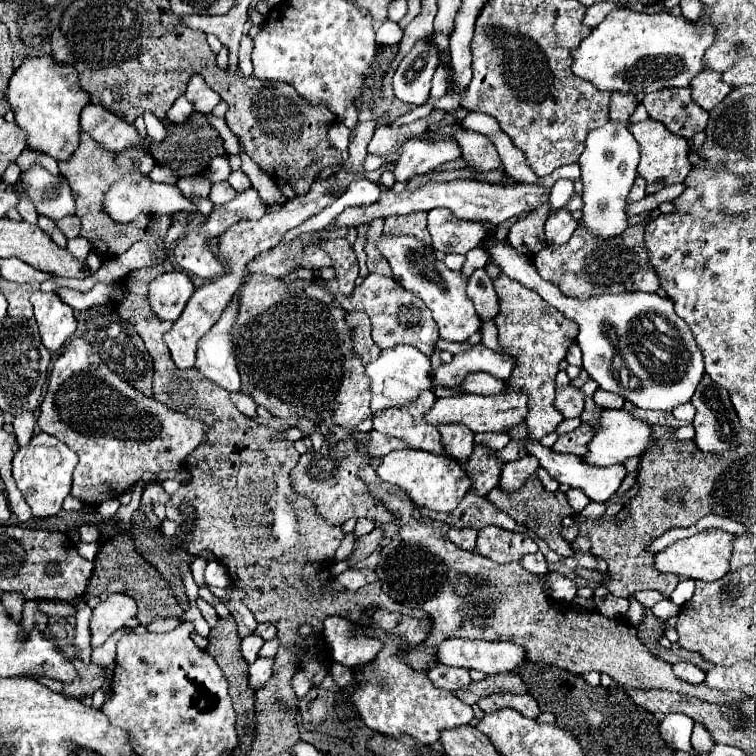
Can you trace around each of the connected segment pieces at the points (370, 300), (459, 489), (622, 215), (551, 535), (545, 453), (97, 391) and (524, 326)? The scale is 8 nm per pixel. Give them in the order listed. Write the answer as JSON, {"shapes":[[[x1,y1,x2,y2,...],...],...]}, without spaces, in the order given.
{"shapes":[[[371,273,361,285,355,287,355,291,351,295,344,295,339,291,336,279,328,280,327,285,329,285,335,299,347,311,367,313,367,317,371,321,373,341,381,349,389,349,389,347,405,343,405,345,417,347,425,355,433,355,439,333,437,333,437,327,433,323,431,311,417,295,413,295,411,291,403,291,403,287,399,287,399,283,395,283,391,277]],[[401,449,387,453,381,459,381,465,377,467,377,475,383,481,407,491,409,499,417,507,427,507,431,511,443,511,443,513,453,511,471,489,471,479,457,461,453,461,447,455,435,455,421,449]],[[611,121,587,135,585,151,579,157,583,181,583,217,581,223,597,237,615,237,627,229,627,193,637,177,639,145,629,133,627,123]],[[531,475,531,477,523,483,521,489,513,491,513,493,507,493,507,491,495,487,493,491,489,491,487,497,489,497,491,503,495,503,501,511,505,511,507,515,511,515,517,523,527,525,531,531,535,531,539,537,543,537,543,541,547,541,549,547,551,547,555,553,559,553,559,555,563,555,563,557,573,555,571,545,569,545,565,539,561,539,561,535,559,535,561,519,563,519,565,515,573,515,573,509,571,509,571,505,567,503,567,497,565,497,561,491,555,491,555,493,547,491,547,489,539,483,539,477,537,477,537,475]],[[527,443,525,445,527,453,535,455,541,463,543,469,547,469,547,473,557,481,557,483,563,483,563,485,569,485,573,489,581,489,591,501,607,501,611,499,617,489,621,487,621,481,627,475,625,465,619,463,619,465,609,465,609,467,595,467,595,465,589,465,583,457,579,455,567,455,567,453,555,453,547,447,543,447,541,443]],[[71,339,65,351,57,357,51,377,49,389,41,403,41,413,37,419,41,431,57,437,69,449,79,455,79,463,73,473,73,487,71,495,85,505,101,505,107,499,117,499,119,495,127,493,143,473,159,473,169,469,179,469,183,459,203,441,205,429,203,423,191,419,187,415,175,413,169,407,161,405,153,397,143,395,123,379,119,379,95,351,89,347,85,339]],[[499,275,493,279,497,297,499,297,499,313,493,319,499,329,499,345,517,359,515,375,511,375,511,387,527,387,531,395,531,411,525,419,529,441,539,441,547,433,553,433,555,427,563,421,563,415,553,407,555,395,555,375,559,373,559,363,565,359,567,349,575,343,575,335,579,331,577,323,567,319,555,307,549,307,533,289,523,287,507,275]]]}

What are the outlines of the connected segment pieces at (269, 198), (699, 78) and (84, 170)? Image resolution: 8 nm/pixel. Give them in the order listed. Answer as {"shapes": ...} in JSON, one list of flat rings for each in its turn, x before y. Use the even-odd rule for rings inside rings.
{"shapes":[[[241,145,241,153,239,153,239,155,241,155,241,161,243,161,241,169,243,169,243,173,251,179,253,189,257,189,257,193,261,195,261,199,263,199,265,203,283,203,283,201,285,201,285,197,283,197,281,189,277,187,275,179,273,179,273,177,269,177,267,173,259,171,259,167,253,163,253,159,249,159,249,157,247,157,247,153,245,153,243,145]],[[703,69,699,75,695,75,695,79,691,81,691,89,693,101,699,103,705,111,711,111,711,107,721,103,733,91,731,85,723,83,721,73,711,69]],[[83,133,79,149,73,153,73,157,69,161,61,161,59,169,61,169,61,175,69,181,71,189,77,195,77,211,75,211,75,215,81,219,81,235,85,239,89,239,89,241,91,239,103,239,109,245,109,253,123,253,133,243,143,239,145,227,147,227,151,217,149,215,139,215,139,219,135,219,131,223,125,223,125,225,119,225,103,211,101,205,103,205,103,195,107,193,107,187,111,183,115,183,125,173,125,167,115,165,113,157,115,157,113,151,103,149,95,139,91,139,87,133]]]}

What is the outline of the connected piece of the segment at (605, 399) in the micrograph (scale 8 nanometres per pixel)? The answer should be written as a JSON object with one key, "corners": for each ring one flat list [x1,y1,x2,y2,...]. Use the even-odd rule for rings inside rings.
{"corners":[[597,389,595,395,593,395,593,399,595,399,595,403,597,403,599,407,603,407,603,409,607,409,607,407,617,409,617,407,623,407,623,403,625,403,623,397,619,397,619,395,615,395,615,393,609,393,609,391,603,391,603,389]]}

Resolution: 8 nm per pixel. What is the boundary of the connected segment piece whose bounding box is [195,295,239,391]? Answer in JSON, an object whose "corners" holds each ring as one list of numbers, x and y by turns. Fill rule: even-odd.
{"corners":[[239,295,233,297,219,321,197,343,195,359,195,369,227,391,239,391,239,373,231,343,231,327,237,319,237,299]]}

